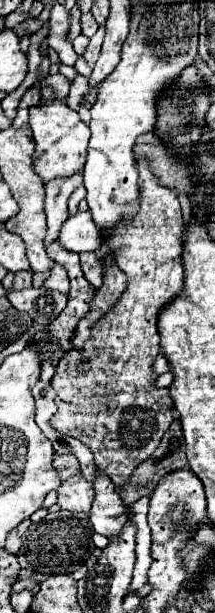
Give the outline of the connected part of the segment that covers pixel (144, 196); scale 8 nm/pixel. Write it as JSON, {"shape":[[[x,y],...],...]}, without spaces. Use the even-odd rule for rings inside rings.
{"shape":[[[146,160],[138,162],[138,172],[140,172],[140,180],[138,180],[138,182],[140,182],[140,214],[134,218],[132,224],[124,224],[124,226],[120,224],[120,226],[116,228],[116,234],[110,238],[110,248],[114,250],[116,264],[118,264],[118,268],[126,274],[128,290],[122,294],[122,298],[118,300],[118,304],[114,306],[114,310],[108,312],[108,314],[102,318],[102,322],[98,322],[98,324],[92,328],[92,338],[86,342],[86,348],[84,348],[82,352],[70,350],[70,352],[66,354],[66,358],[64,358],[60,364],[56,364],[56,374],[54,374],[54,378],[52,378],[52,388],[56,390],[56,406],[58,406],[58,412],[56,412],[56,416],[52,418],[54,428],[56,428],[58,432],[62,432],[62,434],[74,436],[74,438],[78,438],[80,442],[84,442],[84,444],[92,450],[98,470],[106,472],[106,474],[110,476],[110,480],[116,484],[116,488],[120,488],[122,482],[130,478],[130,474],[134,472],[134,468],[136,468],[140,462],[144,462],[146,458],[150,458],[150,454],[158,448],[158,442],[162,440],[164,432],[170,428],[170,424],[172,424],[172,420],[174,420],[174,418],[172,418],[174,404],[172,404],[172,398],[170,398],[170,390],[168,390],[168,388],[156,388],[156,386],[154,386],[152,364],[154,364],[156,356],[160,354],[160,334],[158,334],[158,326],[156,326],[158,314],[160,314],[160,310],[162,310],[172,298],[176,298],[176,296],[180,294],[180,290],[182,290],[182,286],[184,286],[184,268],[182,268],[182,232],[184,232],[184,220],[182,220],[182,214],[180,214],[178,196],[176,196],[176,192],[172,192],[172,190],[160,186],[158,178],[150,172]]]}

